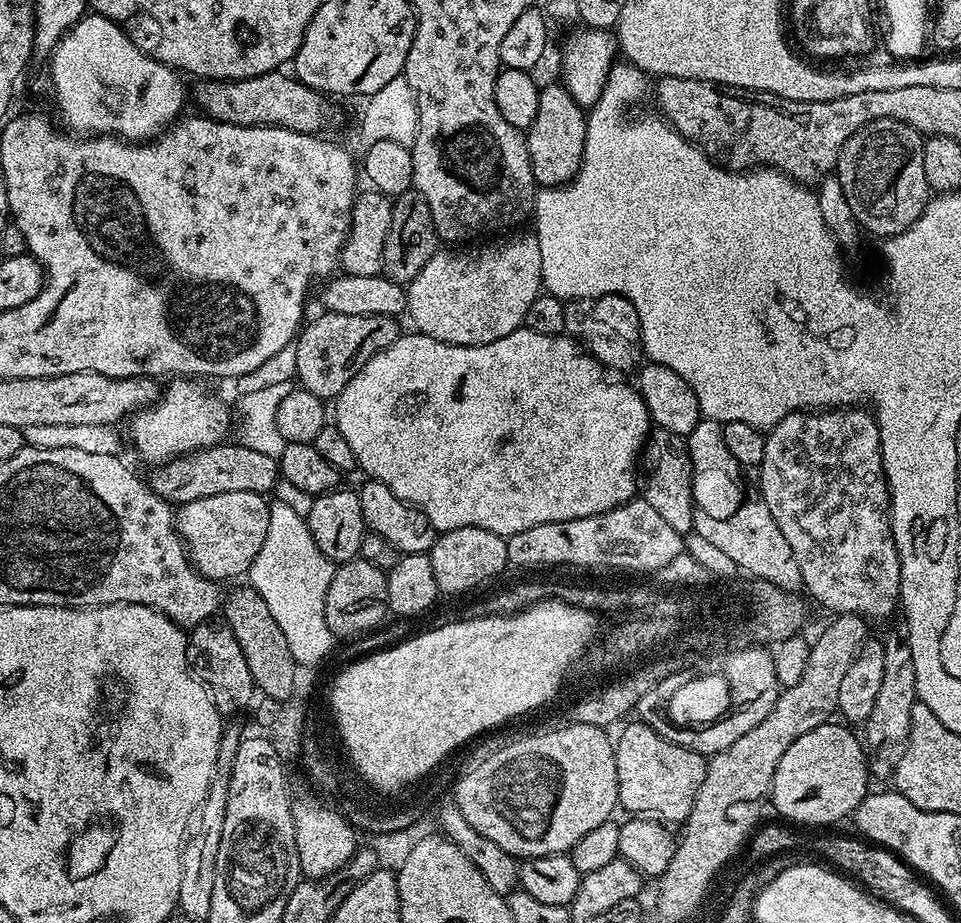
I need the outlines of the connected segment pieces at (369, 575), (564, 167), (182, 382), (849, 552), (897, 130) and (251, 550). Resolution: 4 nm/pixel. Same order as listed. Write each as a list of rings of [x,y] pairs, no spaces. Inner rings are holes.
[[[362,559],[345,560],[333,571],[330,578],[330,590],[326,590],[326,626],[330,626],[333,637],[360,636],[383,622],[388,610],[388,578],[378,566],[370,566],[370,562]]]
[[[545,83],[541,87],[538,114],[534,114],[534,122],[526,129],[528,153],[537,185],[558,188],[573,180],[584,157],[587,125],[585,109],[580,108],[578,102],[574,102],[574,98],[570,98],[563,83]]]
[[[176,378],[171,381],[172,389],[165,391],[161,395],[160,399],[156,403],[149,406],[149,408],[143,408],[142,411],[135,413],[131,417],[130,425],[132,424],[132,440],[136,443],[136,452],[144,460],[156,460],[161,458],[172,458],[177,454],[187,454],[190,452],[196,452],[200,448],[212,448],[214,445],[221,443],[225,439],[224,436],[227,432],[230,432],[230,424],[228,428],[228,422],[233,421],[232,416],[228,413],[228,408],[219,400],[216,396],[211,396],[204,388],[199,388],[199,383],[196,383],[190,378]]]
[[[860,406],[791,412],[782,422],[767,429],[764,441],[766,454],[762,454],[758,469],[758,496],[770,506],[778,530],[782,530],[790,550],[794,550],[798,570],[802,570],[803,591],[809,592],[832,614],[852,612],[869,622],[884,620],[892,611],[897,611],[900,555],[892,533],[888,483],[884,477],[876,417]]]
[[[875,120],[862,126],[849,138],[838,154],[834,175],[842,182],[846,202],[850,202],[852,218],[865,233],[873,232],[879,238],[902,234],[924,212],[930,199],[926,174],[922,171],[922,150],[925,137],[914,131],[905,120]]]
[[[239,492],[238,494],[214,494],[210,498],[198,498],[194,502],[186,502],[175,509],[176,530],[180,539],[188,549],[188,558],[192,567],[205,576],[207,580],[225,582],[235,576],[243,577],[249,566],[258,558],[258,550],[262,550],[262,542],[266,542],[266,526],[270,526],[268,513],[269,501],[259,492]]]

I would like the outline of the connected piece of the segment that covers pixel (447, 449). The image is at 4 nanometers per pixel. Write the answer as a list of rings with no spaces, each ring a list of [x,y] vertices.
[[[521,326],[521,327],[520,327],[520,328],[519,328],[519,329],[518,329],[518,330],[514,330],[514,331],[513,331],[513,332],[511,332],[511,333],[510,333],[510,334],[506,334],[506,338],[498,338],[498,342],[490,342],[490,343],[489,343],[489,344],[479,344],[479,345],[478,345],[478,346],[458,346],[458,345],[457,345],[457,344],[447,344],[447,343],[446,343],[446,342],[438,342],[438,338],[430,338],[430,337],[429,337],[429,336],[424,336],[424,335],[422,335],[422,333],[420,333],[420,332],[418,332],[418,331],[413,331],[413,332],[412,332],[412,333],[411,333],[411,335],[412,335],[412,336],[408,336],[408,334],[401,334],[401,336],[400,336],[400,337],[399,337],[399,338],[398,338],[398,339],[397,339],[397,340],[395,340],[395,341],[394,341],[394,342],[393,342],[393,344],[391,344],[391,345],[390,345],[390,346],[386,346],[386,350],[382,350],[382,351],[381,351],[381,352],[379,352],[379,353],[378,353],[378,354],[374,354],[374,358],[370,358],[370,362],[366,362],[366,366],[362,366],[362,370],[361,370],[361,371],[360,371],[360,372],[359,372],[359,373],[358,373],[358,374],[354,374],[354,378],[350,378],[350,382],[349,382],[349,383],[348,383],[348,385],[346,385],[346,386],[345,386],[345,388],[344,388],[344,389],[343,389],[343,390],[341,390],[341,392],[340,392],[340,394],[339,394],[339,396],[337,396],[337,397],[336,397],[336,399],[335,399],[335,401],[334,401],[334,407],[336,407],[336,420],[334,420],[334,426],[335,426],[335,427],[336,427],[336,428],[337,428],[337,429],[338,429],[338,430],[342,430],[342,434],[343,434],[343,435],[344,435],[344,436],[345,436],[345,437],[346,437],[346,443],[347,443],[347,444],[348,444],[348,445],[350,445],[350,450],[354,450],[354,458],[355,458],[355,459],[356,459],[356,462],[357,462],[357,465],[358,465],[358,468],[359,468],[359,471],[361,471],[361,470],[362,470],[362,471],[364,471],[364,472],[365,472],[365,473],[364,473],[364,474],[363,474],[363,475],[364,475],[364,476],[365,476],[365,477],[367,477],[367,479],[370,479],[370,480],[377,480],[377,481],[378,481],[378,482],[382,482],[382,486],[390,486],[390,490],[394,490],[394,494],[398,494],[398,498],[402,498],[402,499],[403,499],[403,500],[405,500],[405,501],[406,501],[406,503],[407,503],[407,504],[412,504],[412,505],[414,505],[414,506],[415,506],[415,507],[416,507],[416,508],[420,508],[420,509],[421,509],[421,510],[422,510],[422,514],[426,514],[426,518],[430,518],[430,522],[431,522],[431,523],[432,523],[432,525],[434,525],[434,527],[435,527],[435,528],[436,528],[436,530],[437,530],[437,533],[441,533],[441,532],[449,532],[449,531],[450,531],[450,530],[458,530],[458,529],[459,529],[459,528],[481,528],[481,529],[482,529],[482,530],[490,530],[490,531],[491,531],[491,532],[493,532],[493,533],[494,533],[494,534],[498,534],[498,535],[499,535],[499,536],[503,536],[503,537],[505,537],[505,538],[507,538],[507,537],[510,537],[510,536],[513,536],[513,535],[514,535],[514,534],[518,534],[518,533],[519,533],[519,532],[521,532],[521,531],[522,531],[522,530],[530,530],[530,526],[534,526],[534,525],[535,525],[535,524],[545,524],[545,523],[546,523],[546,522],[570,522],[570,521],[571,521],[571,520],[573,520],[573,519],[574,519],[574,518],[590,518],[590,517],[591,517],[591,516],[593,516],[593,515],[594,515],[594,514],[602,514],[602,513],[603,513],[603,512],[608,512],[608,511],[609,511],[609,510],[611,510],[611,508],[616,508],[616,507],[617,507],[617,506],[619,506],[619,505],[620,505],[620,504],[625,504],[625,502],[627,502],[627,501],[628,501],[628,500],[630,500],[630,499],[633,499],[633,497],[635,497],[635,496],[636,496],[636,495],[637,495],[637,492],[638,492],[638,476],[637,476],[637,473],[636,473],[636,476],[635,476],[635,474],[634,474],[634,473],[632,473],[632,471],[634,471],[634,470],[635,470],[635,468],[636,468],[636,471],[637,471],[637,468],[638,468],[638,461],[639,461],[639,460],[640,460],[640,459],[641,459],[641,456],[642,456],[642,449],[643,449],[643,447],[644,447],[644,441],[645,441],[645,440],[647,440],[647,438],[648,438],[648,433],[649,433],[649,431],[650,431],[650,421],[649,421],[649,418],[648,418],[648,411],[647,411],[647,410],[646,410],[646,406],[645,406],[645,405],[644,405],[644,400],[643,400],[643,399],[642,399],[642,398],[641,398],[641,397],[640,397],[640,393],[639,393],[639,391],[637,391],[637,389],[636,389],[636,388],[635,388],[635,387],[632,387],[632,386],[629,386],[629,388],[627,388],[627,386],[626,386],[626,385],[624,385],[624,384],[615,384],[615,382],[614,382],[614,381],[612,381],[612,380],[607,380],[607,378],[606,378],[606,377],[604,377],[604,375],[606,375],[606,369],[605,369],[605,367],[604,367],[604,365],[603,365],[603,364],[601,364],[601,363],[600,363],[600,361],[599,361],[599,360],[597,360],[597,359],[596,359],[596,357],[595,357],[595,356],[593,356],[593,355],[591,355],[591,354],[589,354],[589,353],[588,353],[588,352],[587,352],[587,351],[585,351],[585,349],[584,349],[584,348],[583,348],[583,347],[581,347],[581,345],[580,345],[580,344],[579,344],[579,343],[577,343],[577,341],[575,341],[575,340],[573,340],[573,339],[572,339],[572,337],[571,337],[571,336],[569,336],[569,335],[567,335],[567,334],[561,334],[561,335],[557,335],[557,336],[547,336],[547,335],[546,335],[546,334],[540,334],[540,333],[536,333],[536,332],[535,332],[535,331],[534,331],[534,330],[532,330],[532,329],[530,329],[530,328],[527,328],[527,327],[525,327],[525,326]]]

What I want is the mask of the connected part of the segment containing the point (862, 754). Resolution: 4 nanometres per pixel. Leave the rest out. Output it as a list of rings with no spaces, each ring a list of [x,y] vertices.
[[[829,722],[810,730],[810,734],[802,734],[782,754],[782,762],[774,770],[771,807],[773,804],[785,816],[781,817],[793,825],[836,824],[847,816],[849,819],[869,795],[870,769],[865,745],[851,727],[836,723]]]

